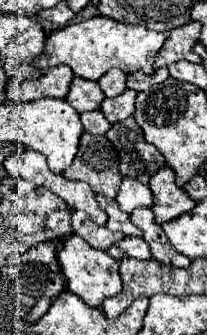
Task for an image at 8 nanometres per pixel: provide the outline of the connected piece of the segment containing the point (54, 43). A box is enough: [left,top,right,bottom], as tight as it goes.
[37,17,165,81]

